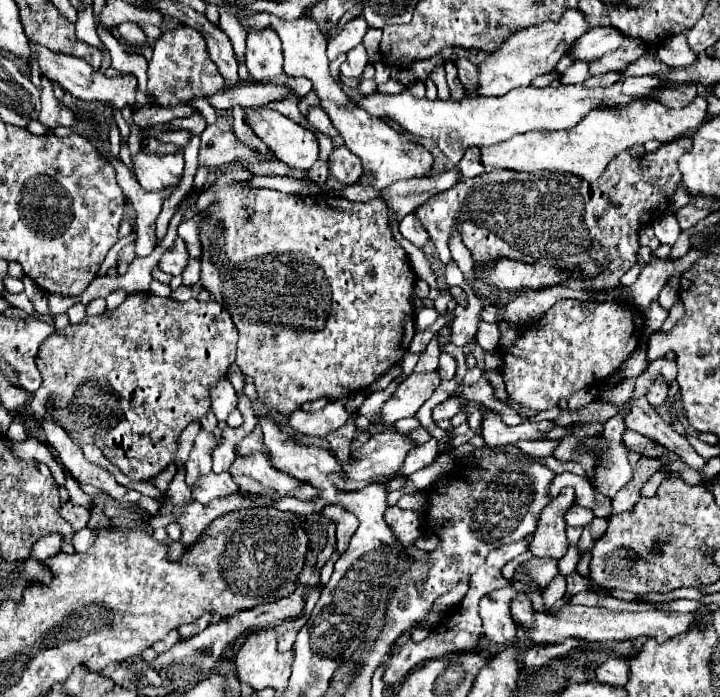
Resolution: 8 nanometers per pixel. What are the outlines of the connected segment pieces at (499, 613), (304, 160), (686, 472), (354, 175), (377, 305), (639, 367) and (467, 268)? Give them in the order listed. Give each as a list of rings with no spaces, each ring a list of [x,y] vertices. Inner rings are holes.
[[[500,588],[480,602],[484,636],[502,646],[508,646],[518,634],[518,628],[510,618],[510,602],[514,596],[516,596],[514,588]]]
[[[260,108],[260,110],[248,110],[244,116],[244,122],[254,130],[254,134],[274,152],[278,160],[288,164],[290,168],[296,170],[308,170],[316,160],[318,160],[318,142],[316,136],[302,128],[300,124],[284,118],[280,112],[270,110],[270,108]]]
[[[676,460],[672,464],[668,464],[672,470],[680,470],[680,478],[692,486],[702,486],[702,474],[690,466],[684,464],[684,460]]]
[[[346,146],[334,148],[328,156],[328,172],[334,180],[342,182],[342,184],[356,184],[362,176],[362,166],[360,166],[360,158],[356,158],[356,154],[352,154]]]
[[[236,182],[228,188],[214,192],[214,202],[206,210],[206,218],[200,222],[198,238],[202,244],[202,284],[212,292],[214,300],[230,312],[240,334],[236,364],[244,376],[250,376],[254,380],[258,398],[266,406],[276,408],[280,414],[290,414],[298,410],[300,404],[318,400],[322,396],[348,398],[350,394],[358,394],[366,390],[376,380],[376,374],[384,374],[390,366],[394,366],[404,358],[416,334],[414,308],[410,304],[410,294],[414,292],[416,276],[410,268],[404,248],[394,240],[390,232],[388,208],[382,200],[350,202],[324,194],[298,196],[298,194],[282,194],[266,188],[248,188],[246,182]]]
[[[640,348],[640,350],[636,350],[626,362],[624,362],[624,366],[622,366],[622,370],[624,370],[624,376],[638,376],[638,374],[642,374],[642,370],[646,368],[646,364],[648,364],[648,358],[646,358],[646,350],[644,348]]]
[[[452,242],[452,244],[450,244],[450,254],[452,254],[452,260],[458,264],[458,268],[466,274],[466,278],[472,280],[474,260],[472,260],[470,250],[468,250],[464,244],[460,244],[460,242]]]

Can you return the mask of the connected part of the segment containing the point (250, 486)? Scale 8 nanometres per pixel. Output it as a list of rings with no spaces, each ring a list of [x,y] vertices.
[[[262,452],[236,456],[230,472],[236,484],[250,492],[266,490],[266,494],[286,494],[298,482],[296,478],[288,478],[280,474],[280,470],[272,470],[268,456]]]

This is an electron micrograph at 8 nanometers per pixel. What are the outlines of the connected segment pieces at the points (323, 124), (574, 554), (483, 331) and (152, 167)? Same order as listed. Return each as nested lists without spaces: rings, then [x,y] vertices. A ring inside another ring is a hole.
[[[310,106],[310,108],[308,108],[308,114],[306,114],[306,120],[312,122],[316,128],[324,128],[324,134],[328,134],[328,136],[332,136],[332,138],[340,134],[340,132],[334,128],[330,116],[328,116],[320,106]]]
[[[570,544],[566,556],[564,556],[562,562],[560,562],[560,574],[562,574],[562,576],[572,574],[572,572],[576,570],[578,560],[580,560],[580,548],[578,548],[578,544]]]
[[[480,322],[475,339],[485,351],[493,351],[499,345],[500,330],[498,324]]]
[[[174,150],[170,154],[146,154],[138,152],[132,156],[132,166],[138,182],[144,190],[162,190],[166,186],[176,188],[182,178],[182,150]]]

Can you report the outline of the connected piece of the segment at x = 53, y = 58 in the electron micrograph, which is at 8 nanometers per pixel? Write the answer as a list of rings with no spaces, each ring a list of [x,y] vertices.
[[[32,46],[32,60],[36,58],[40,64],[42,74],[60,84],[66,92],[70,92],[74,98],[80,100],[88,100],[88,102],[108,102],[112,108],[124,110],[130,108],[132,114],[138,112],[136,106],[136,76],[134,74],[122,74],[122,76],[114,76],[114,78],[106,78],[100,70],[94,70],[88,62],[80,60],[80,58],[72,58],[72,56],[64,56],[64,54],[52,54],[50,50],[44,50],[44,46]]]

